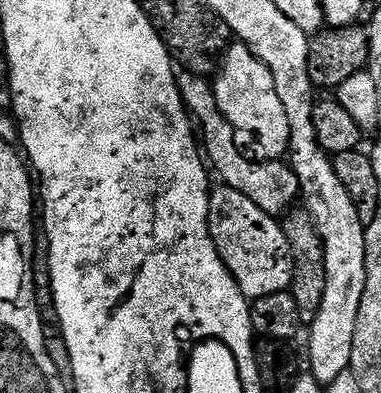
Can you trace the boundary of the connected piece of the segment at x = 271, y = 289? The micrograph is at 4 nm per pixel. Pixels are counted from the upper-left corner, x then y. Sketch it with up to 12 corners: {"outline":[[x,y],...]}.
{"outline":[[224,184],[209,235],[246,299],[286,293],[294,247],[276,217]]}

